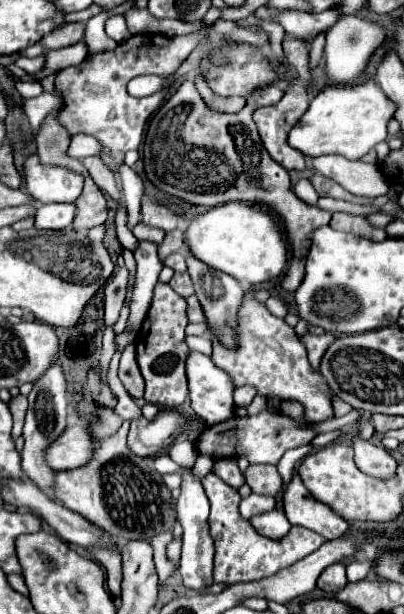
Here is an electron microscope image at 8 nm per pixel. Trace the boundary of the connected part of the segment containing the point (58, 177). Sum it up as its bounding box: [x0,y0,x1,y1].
[25,155,83,205]

